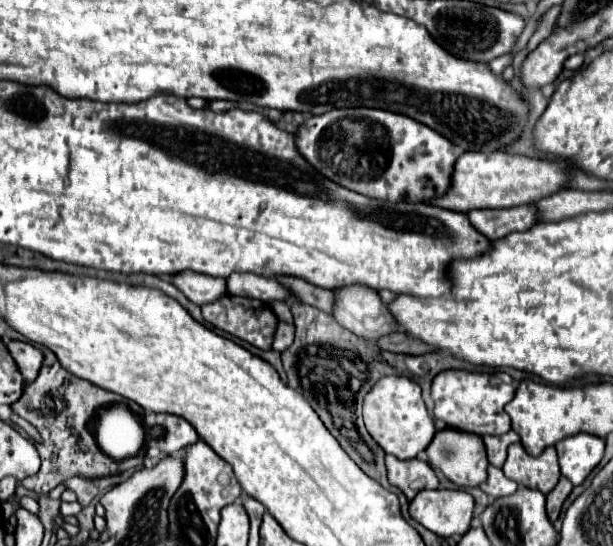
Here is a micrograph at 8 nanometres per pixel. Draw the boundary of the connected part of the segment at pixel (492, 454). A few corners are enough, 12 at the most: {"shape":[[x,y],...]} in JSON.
{"shape":[[511,430],[503,436],[483,436],[487,458],[501,468],[507,448],[519,442]]}

